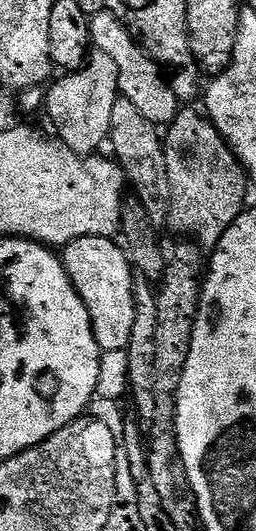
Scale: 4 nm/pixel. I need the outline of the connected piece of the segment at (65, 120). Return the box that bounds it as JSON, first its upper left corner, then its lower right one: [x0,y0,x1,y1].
[45,50,119,157]

